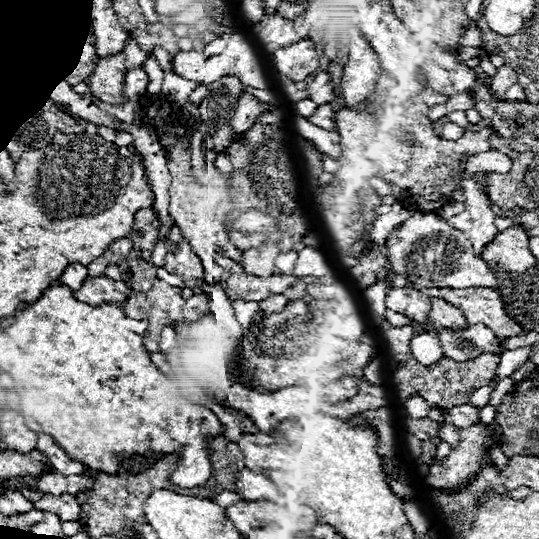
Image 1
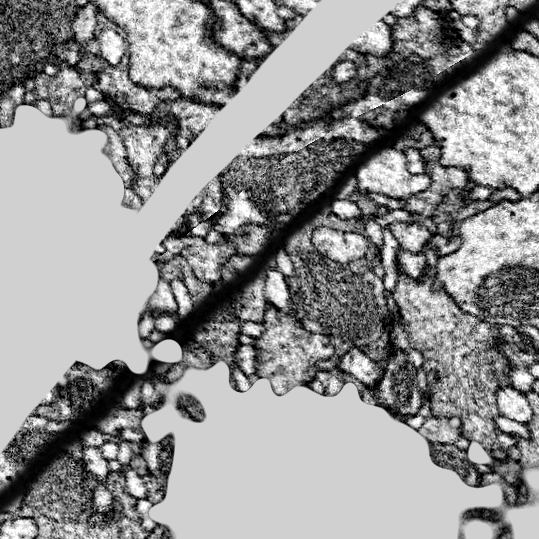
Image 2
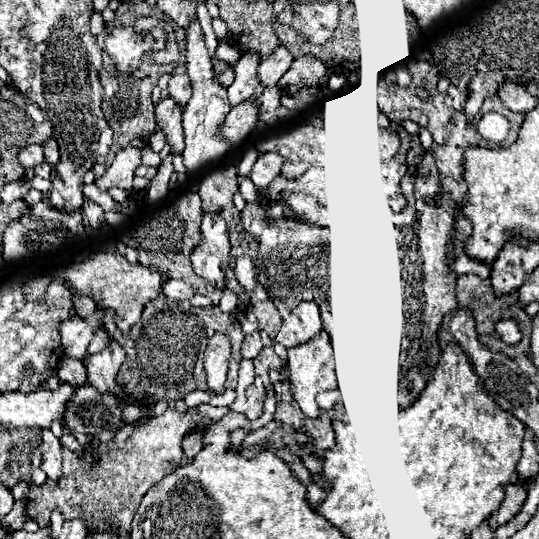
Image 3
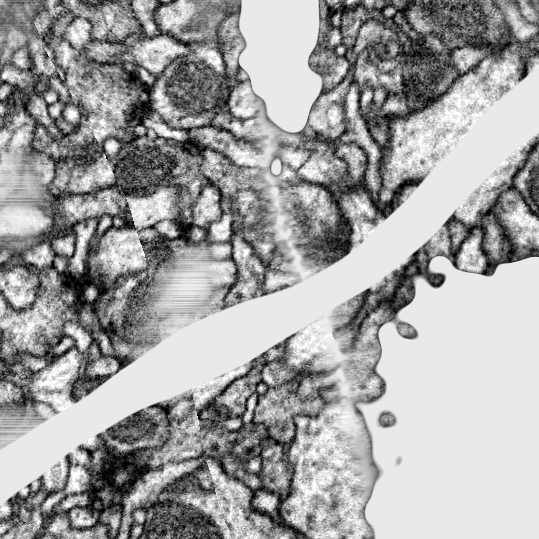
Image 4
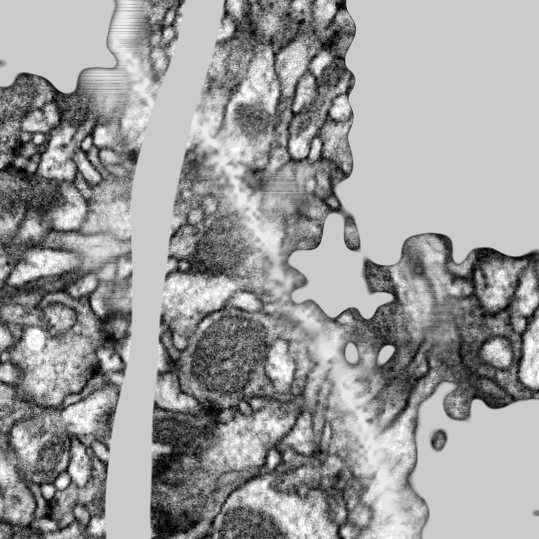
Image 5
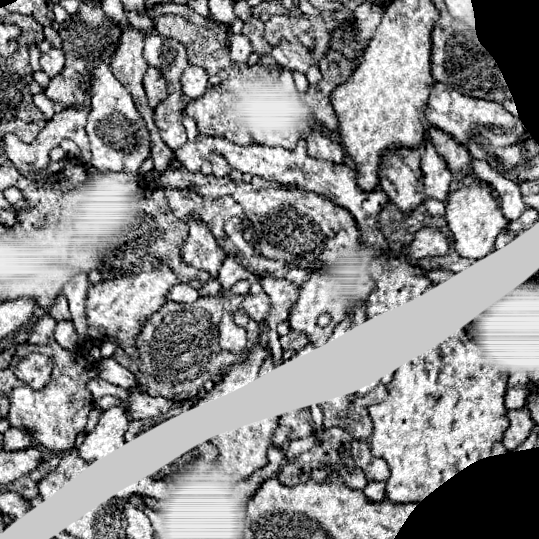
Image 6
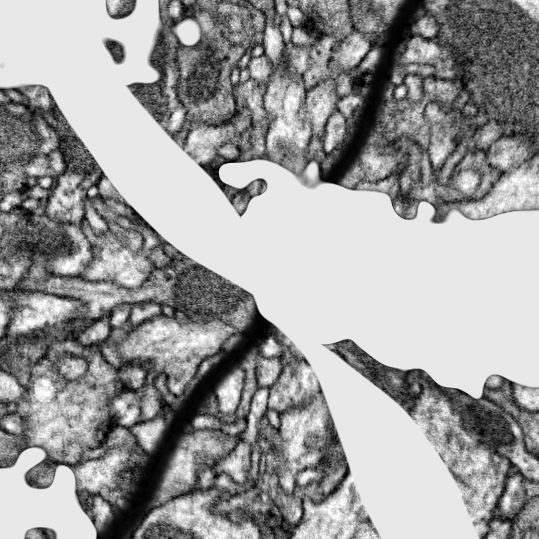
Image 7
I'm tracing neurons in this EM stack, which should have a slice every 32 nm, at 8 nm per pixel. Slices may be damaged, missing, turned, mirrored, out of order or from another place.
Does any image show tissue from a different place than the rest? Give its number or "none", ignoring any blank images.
none

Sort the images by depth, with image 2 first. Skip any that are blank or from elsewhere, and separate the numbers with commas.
2, 3, 7, 5, 6, 1, 4

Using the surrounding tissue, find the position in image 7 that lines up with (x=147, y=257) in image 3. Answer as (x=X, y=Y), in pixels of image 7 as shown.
(x=201, y=317)

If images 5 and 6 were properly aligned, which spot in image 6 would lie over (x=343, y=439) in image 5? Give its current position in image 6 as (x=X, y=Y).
(x=332, y=411)

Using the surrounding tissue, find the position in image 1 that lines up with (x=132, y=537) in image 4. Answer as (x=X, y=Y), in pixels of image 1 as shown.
(x=104, y=130)

